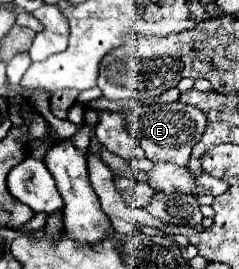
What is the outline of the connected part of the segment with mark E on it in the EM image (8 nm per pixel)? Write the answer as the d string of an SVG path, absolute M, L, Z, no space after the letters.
M172 102L140 106L132 112L126 112L126 124L130 136L138 140L146 158L150 158L152 162L174 162L178 166L186 166L194 144L202 138L202 132L206 130L206 116L198 108L186 106L182 102Z

